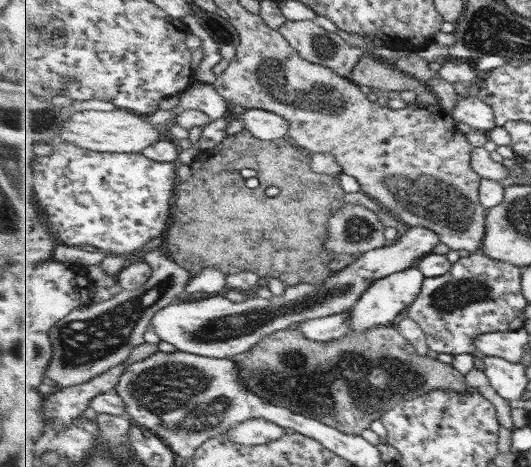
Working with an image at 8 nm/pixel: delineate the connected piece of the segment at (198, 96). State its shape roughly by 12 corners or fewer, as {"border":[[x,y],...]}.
{"border":[[194,81],[173,109],[143,119],[161,125],[184,110],[200,110],[212,122],[230,116],[231,104],[211,81]]}

